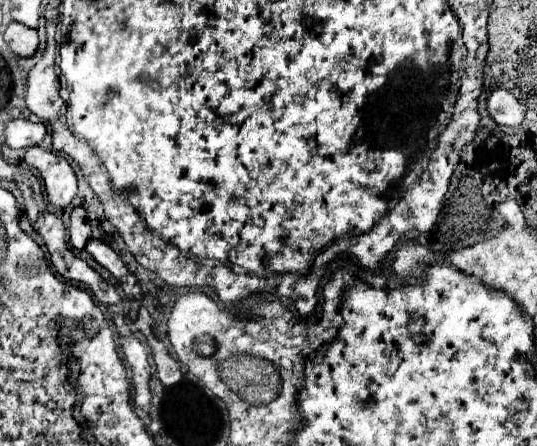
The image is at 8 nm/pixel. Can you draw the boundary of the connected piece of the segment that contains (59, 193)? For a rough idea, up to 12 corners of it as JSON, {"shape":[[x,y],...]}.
{"shape":[[39,146],[25,162],[39,170],[49,202],[65,208],[77,176],[65,158]]}

